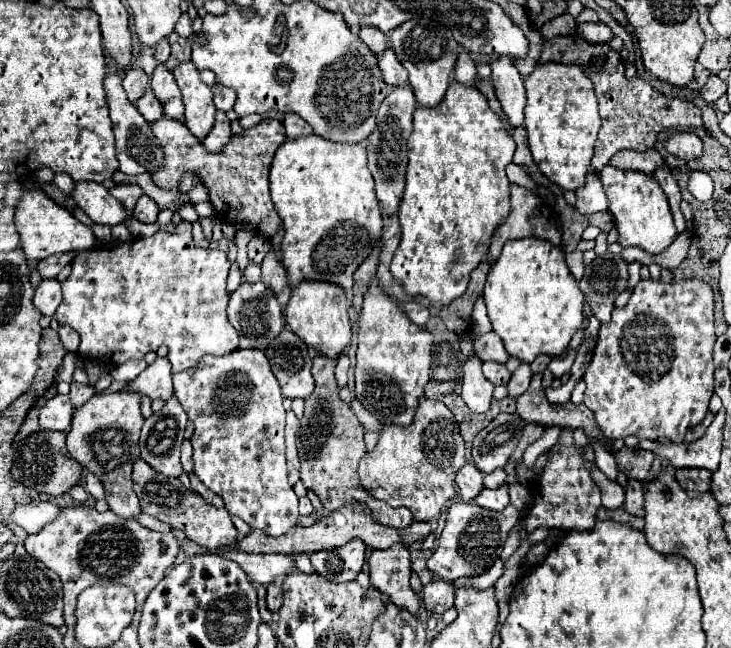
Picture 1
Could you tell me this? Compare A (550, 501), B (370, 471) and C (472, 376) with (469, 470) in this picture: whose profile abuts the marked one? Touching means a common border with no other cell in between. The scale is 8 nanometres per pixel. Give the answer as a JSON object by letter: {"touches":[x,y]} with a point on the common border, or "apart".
{"A":"apart","B":{"touches":[455,478]},"C":"apart"}

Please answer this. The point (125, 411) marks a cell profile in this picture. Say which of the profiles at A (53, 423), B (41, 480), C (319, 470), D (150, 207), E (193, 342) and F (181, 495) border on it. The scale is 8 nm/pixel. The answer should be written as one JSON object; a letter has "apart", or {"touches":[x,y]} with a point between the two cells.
{"A":{"touches":[70,422]},"B":{"touches":[70,455]},"C":"apart","D":"apart","E":"apart","F":{"touches":[133,485]}}

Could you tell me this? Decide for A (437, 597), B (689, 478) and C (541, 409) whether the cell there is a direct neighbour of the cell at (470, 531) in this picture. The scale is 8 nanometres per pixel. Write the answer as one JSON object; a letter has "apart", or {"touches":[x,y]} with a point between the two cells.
{"A":{"touches":[443,579]},"B":"apart","C":"apart"}

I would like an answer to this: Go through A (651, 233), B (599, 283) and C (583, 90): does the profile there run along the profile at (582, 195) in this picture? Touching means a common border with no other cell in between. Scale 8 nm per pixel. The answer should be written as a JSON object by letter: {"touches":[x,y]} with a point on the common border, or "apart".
{"A":{"touches":[602,188]},"B":"apart","C":{"touches":[583,180]}}

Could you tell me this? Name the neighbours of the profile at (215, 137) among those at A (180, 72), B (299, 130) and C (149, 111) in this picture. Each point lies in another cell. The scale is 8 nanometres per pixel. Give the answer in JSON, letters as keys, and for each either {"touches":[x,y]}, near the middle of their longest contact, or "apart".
{"A":{"touches":[211,125]},"B":"apart","C":"apart"}

